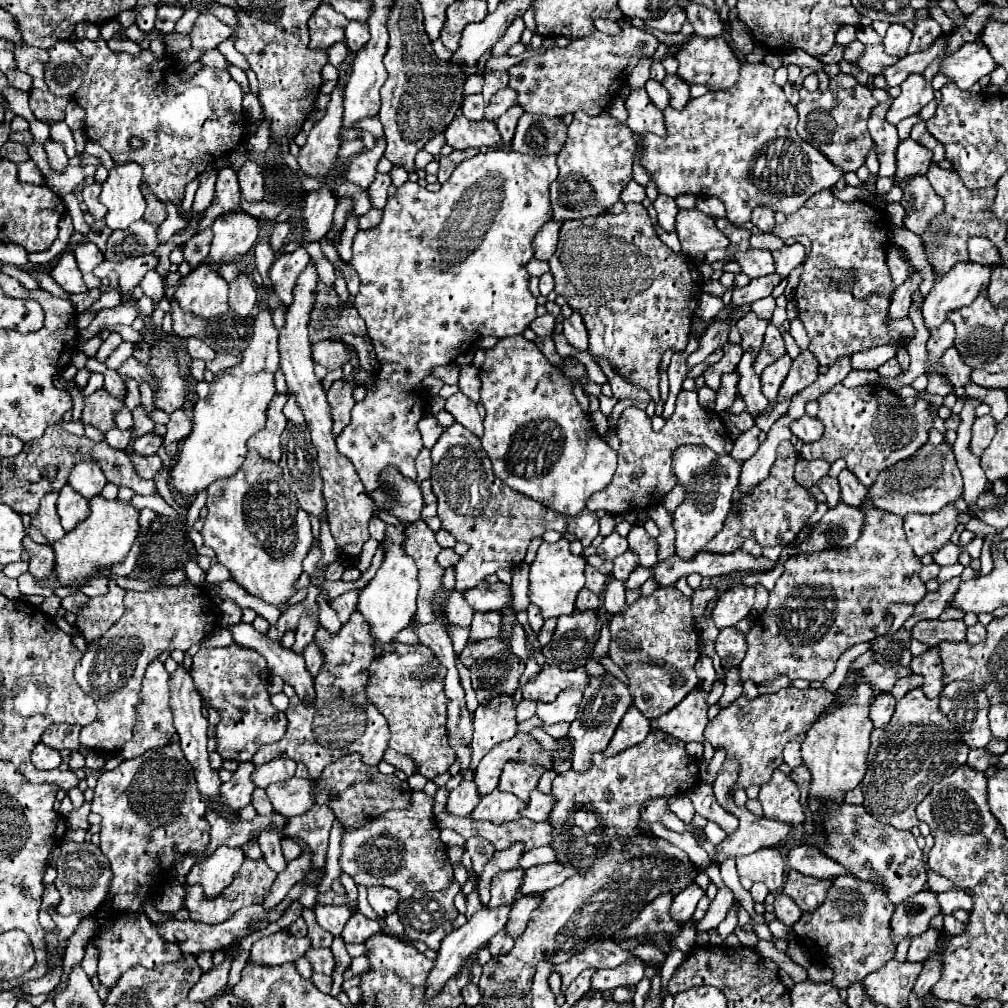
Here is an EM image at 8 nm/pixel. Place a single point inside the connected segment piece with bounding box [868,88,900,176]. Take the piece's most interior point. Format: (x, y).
(884, 134)

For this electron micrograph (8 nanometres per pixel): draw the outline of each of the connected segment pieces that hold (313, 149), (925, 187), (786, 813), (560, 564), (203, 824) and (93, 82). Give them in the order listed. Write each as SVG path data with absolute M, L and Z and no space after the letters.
M338 80L338 86L332 90L332 100L328 102L326 114L320 122L316 122L308 134L306 146L300 150L298 164L300 168L314 176L322 178L326 170L330 170L336 162L336 154L340 150L340 126L342 126L342 94L344 94L344 80Z
M914 176L908 182L894 184L904 190L904 198L900 204L908 210L908 216L904 220L906 228L922 236L930 228L930 220L942 212L942 198L932 190L926 176Z
M776 770L770 778L770 782L762 784L760 796L758 796L764 816L772 820L782 820L790 824L802 824L806 820L804 806L800 804L798 784L790 782L790 776Z
M560 538L558 542L542 542L536 554L536 560L530 566L530 602L542 610L544 618L572 614L578 592L584 588L584 568L586 558L572 554L570 542Z
M168 744L162 750L148 750L142 756L136 756L132 760L122 760L122 764L116 770L106 770L98 778L98 786L94 788L94 802L92 812L102 816L102 830L100 830L100 848L102 854L106 854L112 870L110 878L110 890L106 894L106 902L100 906L100 910L92 916L96 916L98 928L94 936L90 936L88 944L98 950L98 978L106 990L112 990L118 982L118 976L122 976L124 970L138 966L138 964L166 964L166 962L178 962L184 958L182 950L170 942L162 942L162 936L158 932L158 924L152 922L146 916L144 904L156 898L153 889L149 889L149 882L156 885L158 872L170 874L170 866L174 866L174 858L182 854L194 854L194 858L206 856L208 846L208 822L204 818L206 814L206 800L198 794L196 782L194 782L194 770L190 762L182 756L182 748L178 744Z
M80 40L76 46L86 58L88 70L80 88L74 94L74 100L84 108L84 132L88 140L98 142L104 150L110 152L116 164L136 162L144 168L144 186L152 192L162 204L172 202L178 208L178 214L186 220L188 228L198 228L198 222L204 214L192 214L192 210L182 212L184 188L198 174L202 174L218 156L232 154L244 138L244 112L242 112L242 86L226 72L218 68L202 68L188 82L178 78L178 70L170 58L160 62L154 60L150 50L142 50L138 58L130 54L112 52L108 44L98 40Z

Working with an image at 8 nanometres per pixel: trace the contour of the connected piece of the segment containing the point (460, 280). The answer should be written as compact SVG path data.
M512 150L476 154L460 162L438 192L406 182L396 196L388 198L382 222L356 234L350 264L362 284L354 304L366 322L382 366L374 380L376 388L368 390L362 402L356 402L352 422L338 434L336 446L340 454L352 460L366 494L380 486L378 474L388 466L396 466L406 478L416 480L414 458L422 450L416 424L424 416L426 406L426 396L419 396L422 378L436 366L452 364L480 336L504 338L522 334L536 318L536 298L528 290L530 274L524 266L534 256L532 238L552 218L548 186L556 176L556 156L534 158Z

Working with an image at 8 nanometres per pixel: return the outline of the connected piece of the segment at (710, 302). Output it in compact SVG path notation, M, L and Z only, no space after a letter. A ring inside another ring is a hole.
M704 292L702 298L700 298L700 306L698 306L698 312L696 312L696 314L710 324L712 318L720 312L722 306L724 306L724 302L722 302L720 296L712 296L712 294L706 294L706 292Z

